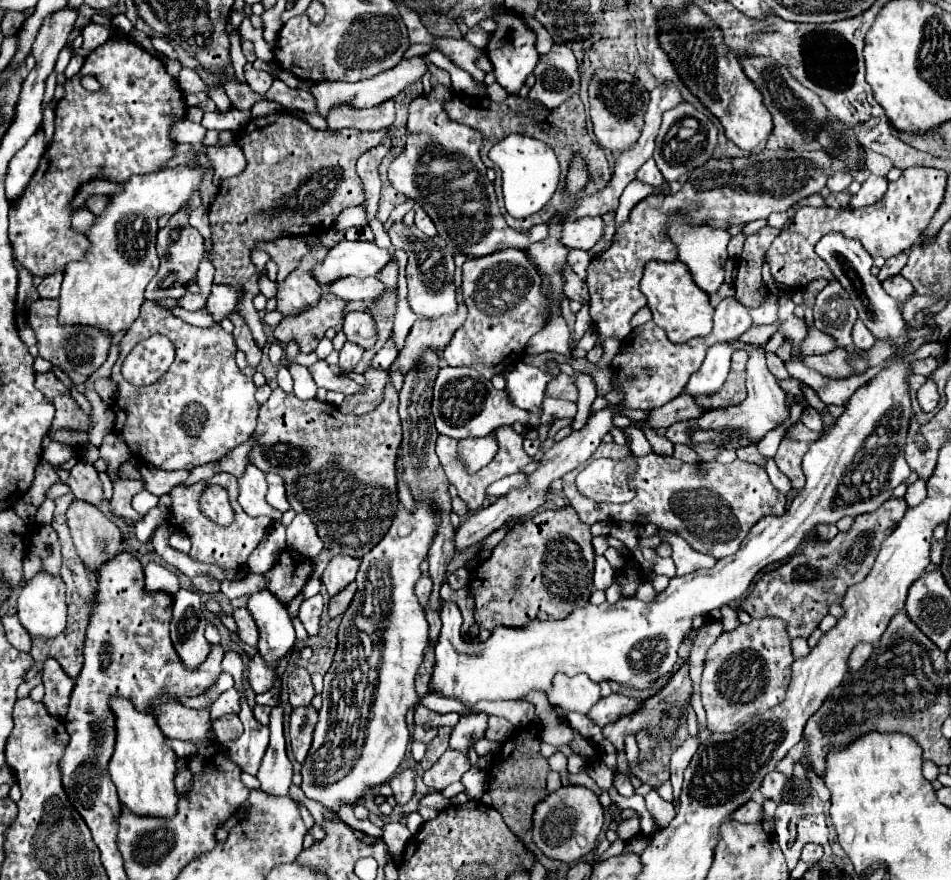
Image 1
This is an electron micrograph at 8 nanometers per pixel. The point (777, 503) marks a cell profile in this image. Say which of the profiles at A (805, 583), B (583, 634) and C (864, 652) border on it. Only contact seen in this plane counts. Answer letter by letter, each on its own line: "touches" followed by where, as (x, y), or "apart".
A: apart
B: touches (748, 530)
C: apart

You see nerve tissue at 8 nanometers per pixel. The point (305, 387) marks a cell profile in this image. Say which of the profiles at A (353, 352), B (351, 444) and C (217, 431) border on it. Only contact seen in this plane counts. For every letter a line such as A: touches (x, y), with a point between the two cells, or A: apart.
A: apart
B: touches (302, 398)
C: apart

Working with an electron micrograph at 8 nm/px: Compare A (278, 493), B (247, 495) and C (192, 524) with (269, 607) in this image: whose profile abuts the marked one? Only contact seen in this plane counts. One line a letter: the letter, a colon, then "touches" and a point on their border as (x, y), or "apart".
A: apart
B: apart
C: apart

